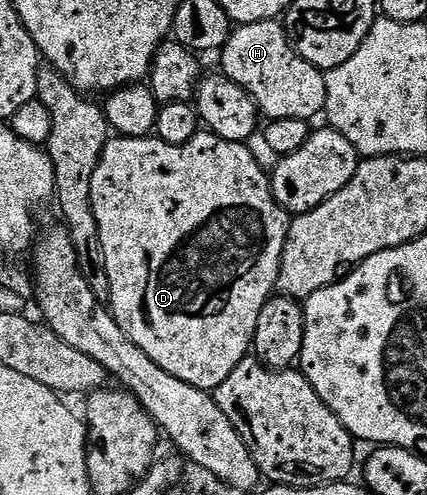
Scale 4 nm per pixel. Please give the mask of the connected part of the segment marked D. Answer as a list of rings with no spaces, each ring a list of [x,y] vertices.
[[[199,133],[191,141],[183,145],[167,145],[167,141],[156,137],[127,136],[110,138],[106,143],[99,165],[91,177],[89,186],[89,200],[93,206],[92,222],[97,223],[97,239],[101,242],[101,255],[105,258],[105,279],[109,282],[108,310],[113,312],[115,320],[159,365],[159,369],[167,369],[171,377],[179,377],[179,381],[187,381],[187,385],[195,385],[195,389],[216,392],[227,377],[250,354],[253,345],[253,334],[259,325],[259,313],[263,305],[274,294],[281,258],[285,242],[289,236],[289,224],[291,216],[284,211],[275,201],[270,176],[261,168],[259,160],[253,156],[252,146],[236,143],[235,141],[223,141],[223,137],[212,133]]]

